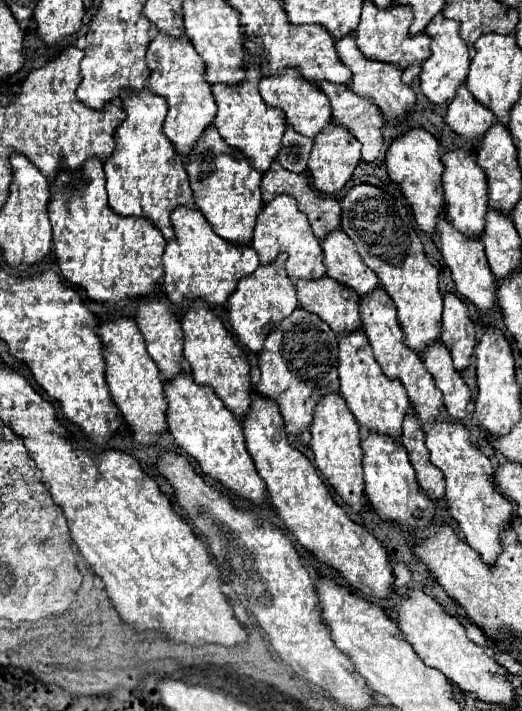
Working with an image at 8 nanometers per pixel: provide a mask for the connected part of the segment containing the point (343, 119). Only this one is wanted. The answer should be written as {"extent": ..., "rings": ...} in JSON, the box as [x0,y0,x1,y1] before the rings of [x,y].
{"extent":[320,82,384,162],"rings":[[[326,82],[320,84],[332,104],[332,122],[346,126],[362,144],[362,160],[372,162],[382,148],[384,116],[370,96],[356,96],[350,86]]]}

